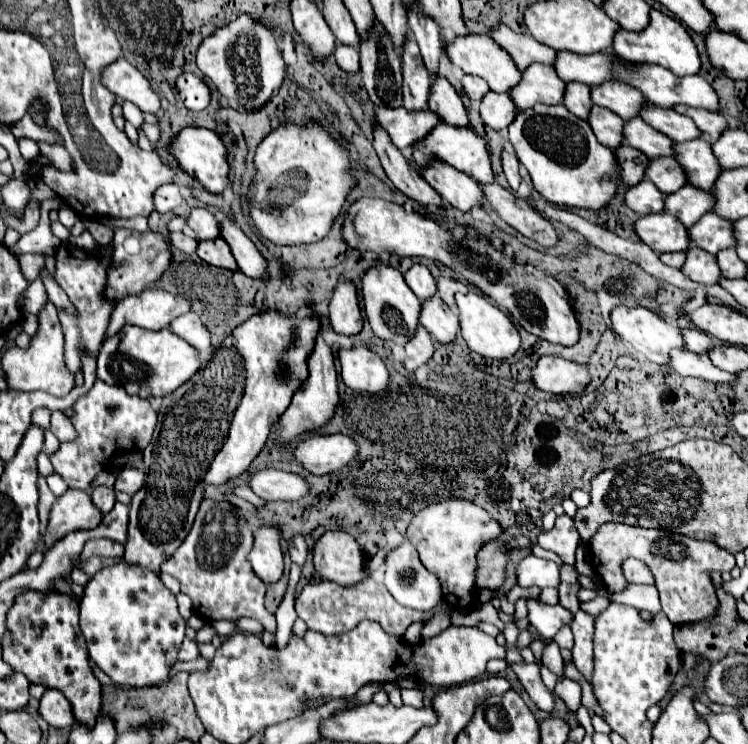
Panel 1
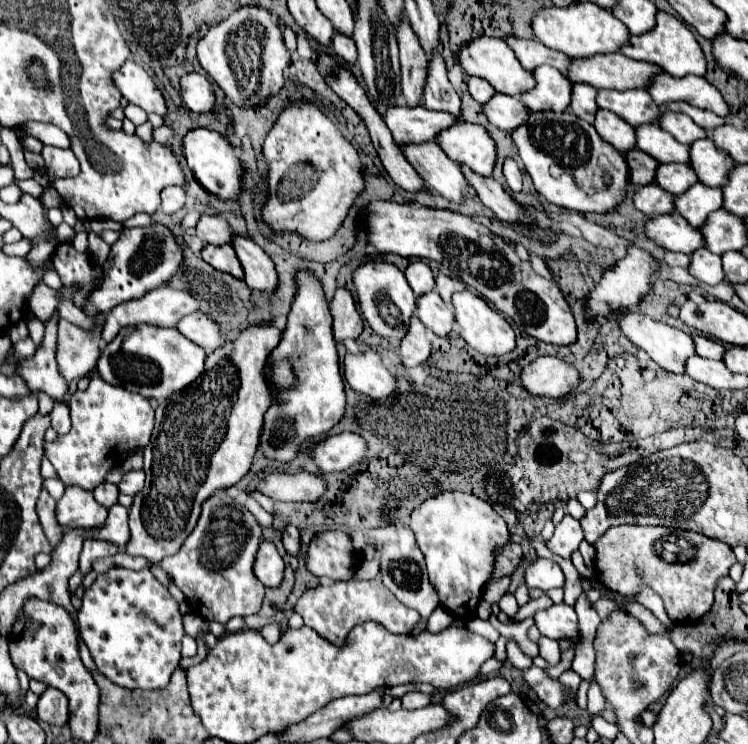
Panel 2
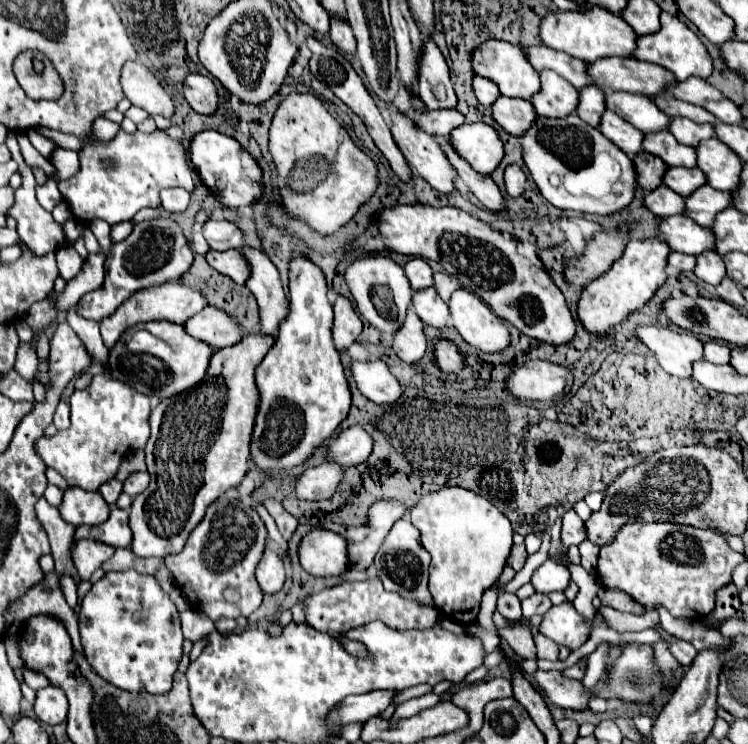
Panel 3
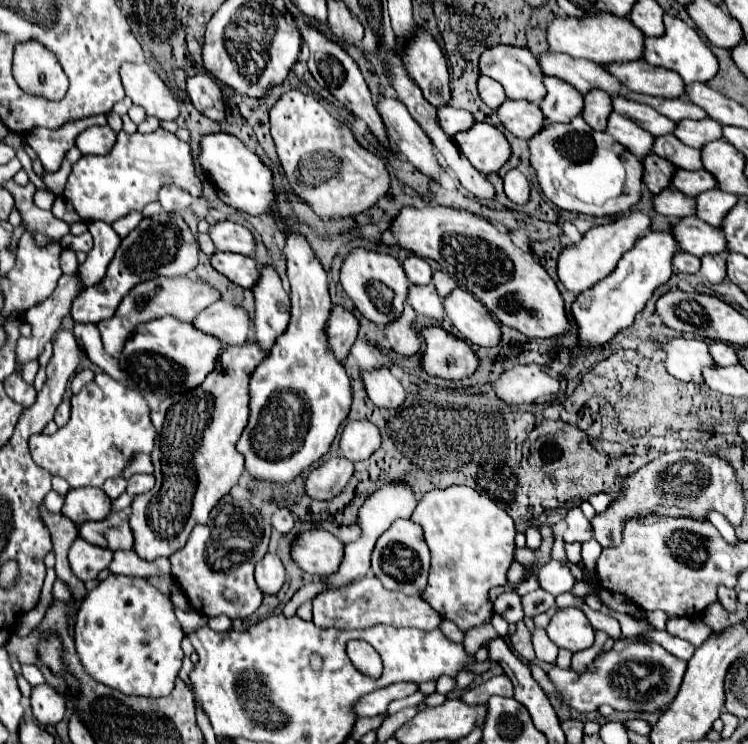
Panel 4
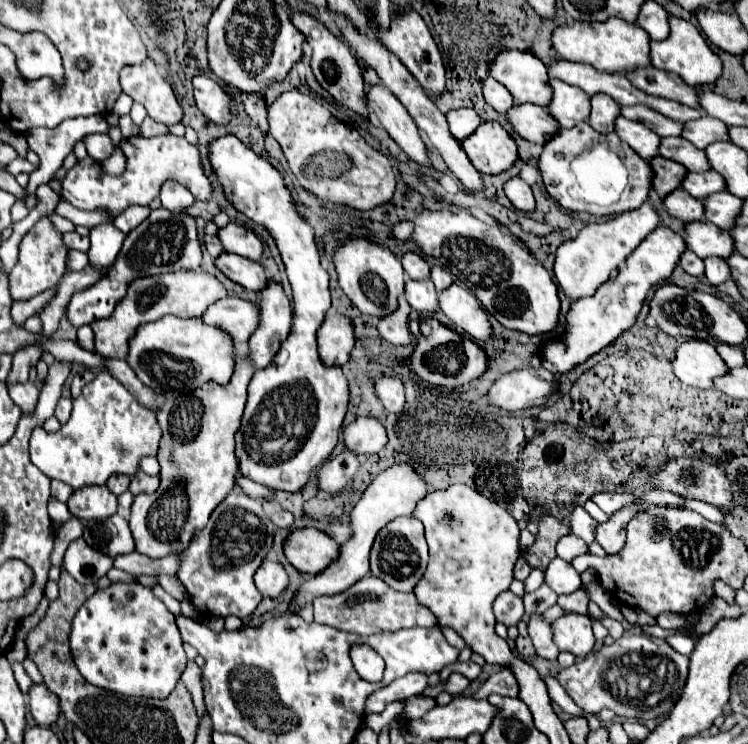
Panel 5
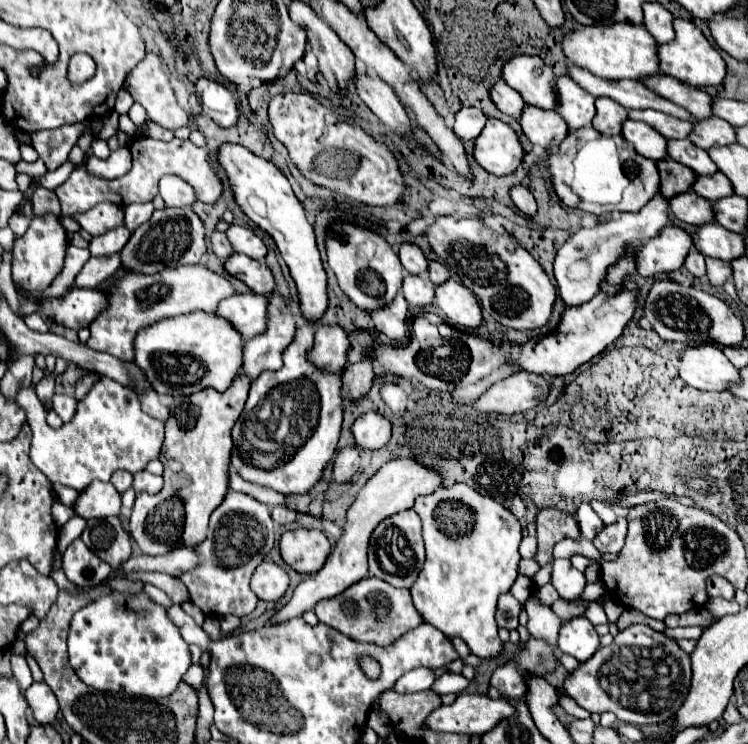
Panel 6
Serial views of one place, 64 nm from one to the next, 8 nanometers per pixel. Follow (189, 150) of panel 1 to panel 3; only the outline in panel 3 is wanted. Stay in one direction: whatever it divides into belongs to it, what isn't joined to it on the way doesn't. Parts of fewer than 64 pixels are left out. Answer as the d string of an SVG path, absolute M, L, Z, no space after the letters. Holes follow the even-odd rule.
M216 130L200 132L190 144L190 160L196 166L204 184L212 190L212 194L228 208L252 206L264 194L262 184L262 168L254 160L254 156L240 146L240 142L232 136L226 136Z

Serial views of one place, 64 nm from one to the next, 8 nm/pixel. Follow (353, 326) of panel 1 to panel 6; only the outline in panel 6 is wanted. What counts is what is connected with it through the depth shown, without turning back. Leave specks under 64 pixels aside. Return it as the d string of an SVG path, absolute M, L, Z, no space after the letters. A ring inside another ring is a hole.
M320 326L308 350L308 360L322 372L340 372L346 366L348 346L350 342L340 326Z

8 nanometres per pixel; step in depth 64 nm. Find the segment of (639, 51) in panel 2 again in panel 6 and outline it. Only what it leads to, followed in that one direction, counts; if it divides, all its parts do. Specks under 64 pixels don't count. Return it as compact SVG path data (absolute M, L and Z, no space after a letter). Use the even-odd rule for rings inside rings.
M676 18L674 20L674 30L676 30L676 40L670 42L670 44L658 46L662 74L678 78L682 84L690 84L694 88L718 86L726 76L726 62L722 60L720 52L706 40L702 30L690 20Z

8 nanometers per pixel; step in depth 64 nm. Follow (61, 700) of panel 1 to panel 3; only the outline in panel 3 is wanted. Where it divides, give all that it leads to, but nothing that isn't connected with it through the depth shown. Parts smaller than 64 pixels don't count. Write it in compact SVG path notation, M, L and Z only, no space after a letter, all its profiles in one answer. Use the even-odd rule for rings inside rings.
M46 686L36 692L36 702L34 702L34 714L42 724L62 724L68 714L68 700L64 692L56 686Z

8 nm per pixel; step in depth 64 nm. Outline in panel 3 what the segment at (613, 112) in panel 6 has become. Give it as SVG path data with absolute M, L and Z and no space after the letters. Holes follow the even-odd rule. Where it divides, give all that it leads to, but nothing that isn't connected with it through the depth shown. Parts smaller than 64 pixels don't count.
M598 86L592 88L584 88L584 92L580 92L580 104L576 114L590 126L598 128L602 122L602 114L606 110L606 102L604 102L604 92Z

